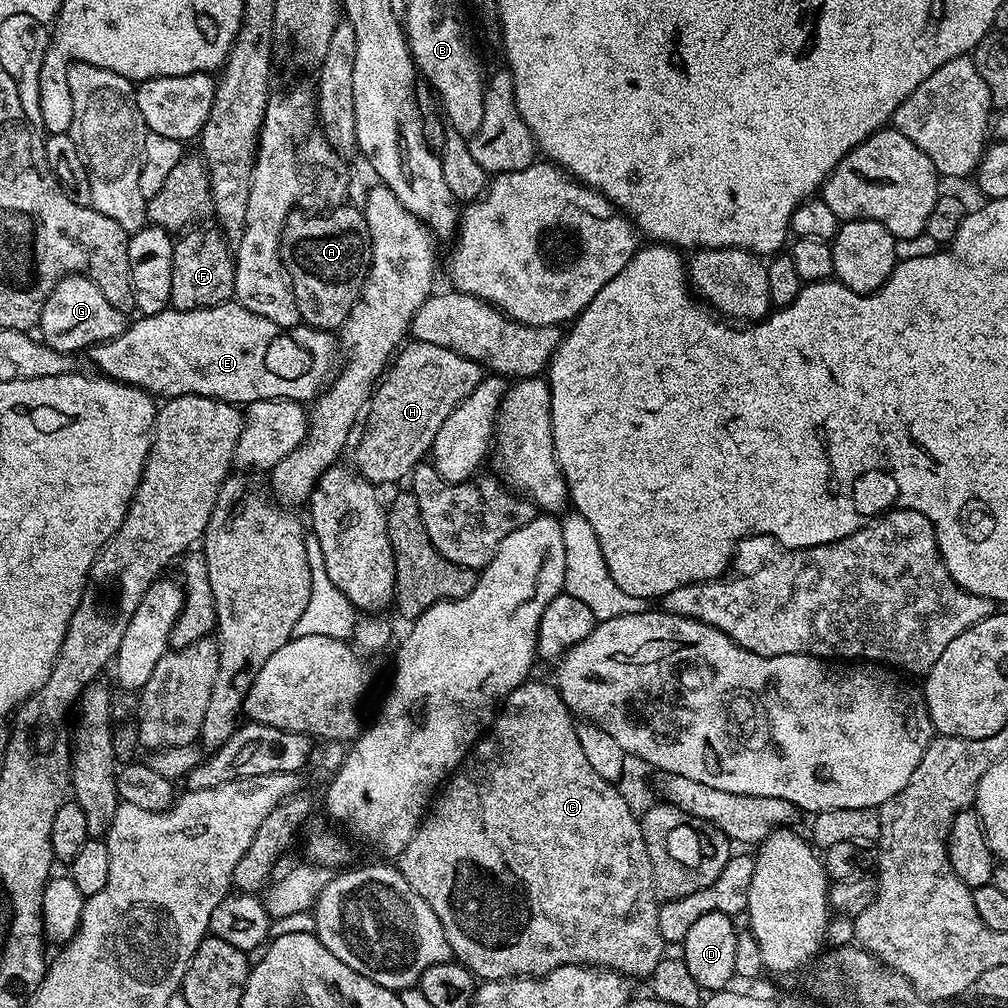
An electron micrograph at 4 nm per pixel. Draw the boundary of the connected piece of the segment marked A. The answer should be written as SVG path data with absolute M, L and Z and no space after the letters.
M336 206L325 216L299 216L293 214L280 231L280 261L284 263L284 273L292 285L292 293L300 311L301 321L309 328L339 330L364 288L368 267L372 264L372 235L363 211L359 207Z

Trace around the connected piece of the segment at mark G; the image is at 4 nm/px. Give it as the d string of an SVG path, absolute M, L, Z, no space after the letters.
M69 274L57 282L50 298L46 298L38 332L41 332L39 335L43 343L49 344L54 350L76 354L79 353L79 348L88 350L93 344L118 338L124 333L125 327L125 313L106 302L106 294L98 290L98 286L89 276Z

